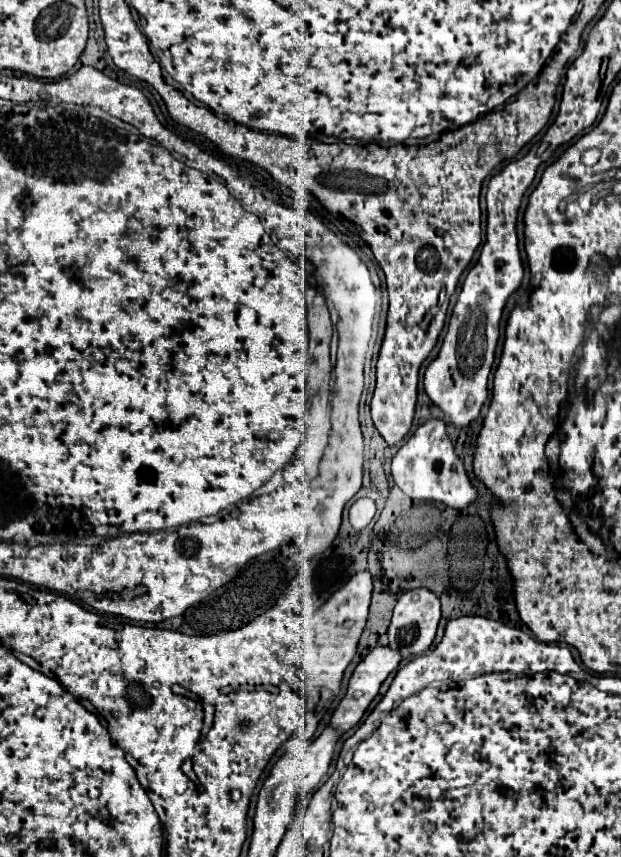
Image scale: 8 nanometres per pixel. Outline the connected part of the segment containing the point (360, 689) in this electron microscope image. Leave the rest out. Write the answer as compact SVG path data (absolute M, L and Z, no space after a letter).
M376 647L372 649L360 663L358 667L354 669L350 681L348 681L348 691L344 695L344 699L340 701L340 705L336 707L336 711L332 713L332 719L330 719L330 727L336 729L338 733L346 733L348 729L352 729L364 715L364 711L368 709L368 705L372 703L372 699L378 695L378 689L382 685L382 681L394 671L398 669L400 665L400 653L390 649L390 647Z

